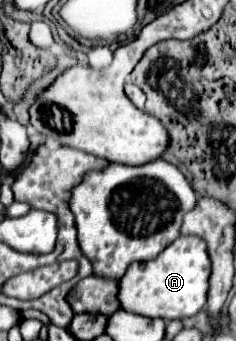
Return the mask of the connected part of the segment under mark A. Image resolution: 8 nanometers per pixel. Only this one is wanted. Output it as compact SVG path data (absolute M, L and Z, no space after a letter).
M180 236L174 240L158 258L150 262L134 262L128 272L120 278L118 300L124 310L148 316L148 318L190 318L206 308L208 288L210 288L210 256L206 250L206 242L198 236Z

